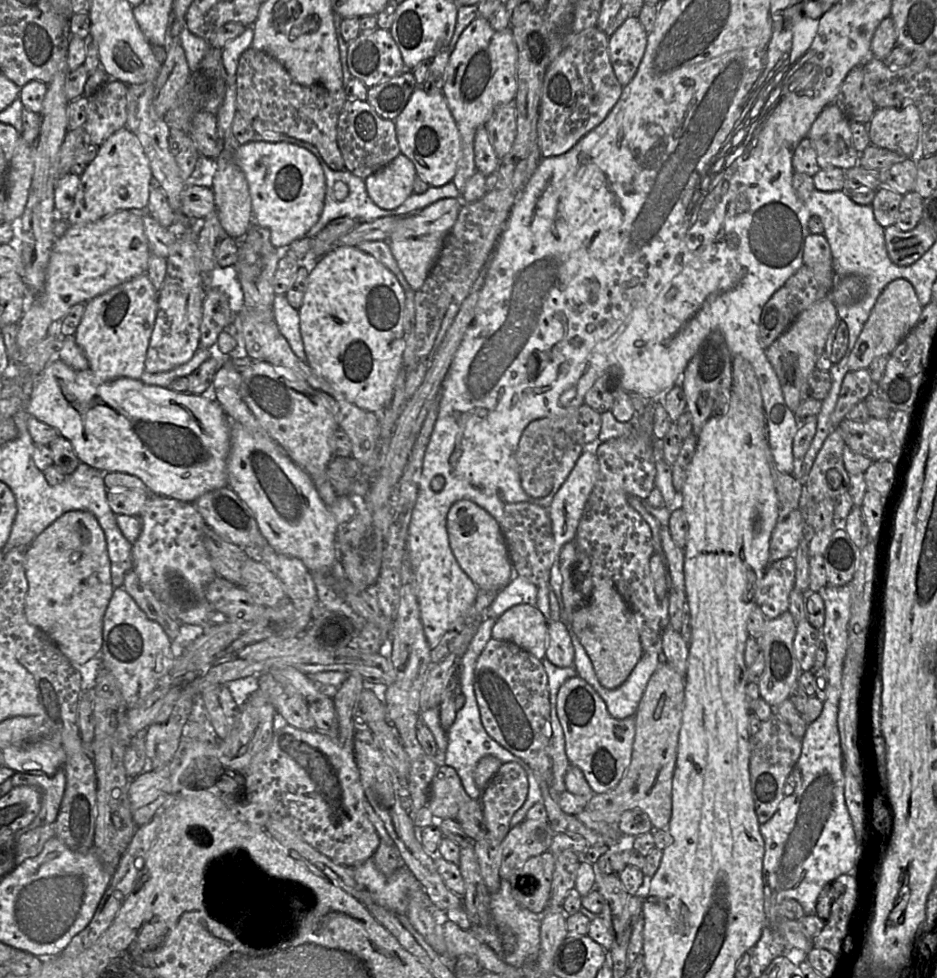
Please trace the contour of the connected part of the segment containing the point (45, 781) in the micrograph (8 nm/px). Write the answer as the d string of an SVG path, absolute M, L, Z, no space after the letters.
M64 767L54 775L16 772L11 780L14 787L31 786L41 795L40 811L33 821L23 828L24 833L56 821L66 787Z

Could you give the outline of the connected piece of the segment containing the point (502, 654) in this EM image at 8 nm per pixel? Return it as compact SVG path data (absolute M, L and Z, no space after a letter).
M492 638L475 664L474 690L481 721L488 735L510 753L522 759L534 772L542 793L548 822L555 834L567 832L580 834L585 838L588 846L618 844L619 840L612 840L610 837L588 828L575 815L565 813L558 804L559 793L554 787L552 760L548 754L548 744L551 738L550 700L548 676L542 661L511 642Z

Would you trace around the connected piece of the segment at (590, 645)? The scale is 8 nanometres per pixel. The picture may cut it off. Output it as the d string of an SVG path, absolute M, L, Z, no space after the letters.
M574 541L566 543L559 556L563 578L562 602L573 632L589 656L599 682L607 689L619 687L640 660L643 652L636 618L611 579L599 579L588 602L583 602L574 581L576 546Z

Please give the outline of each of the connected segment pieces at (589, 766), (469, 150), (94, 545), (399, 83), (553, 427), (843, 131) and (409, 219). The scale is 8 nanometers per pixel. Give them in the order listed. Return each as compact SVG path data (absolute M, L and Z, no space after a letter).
M577 675L567 679L558 690L557 716L570 764L581 769L594 793L615 788L631 762L635 714L624 719L613 718L597 691Z
M477 17L467 26L450 56L442 93L462 138L462 157L452 180L461 193L467 181L477 171L474 160L477 129L486 125L498 107L514 103L517 93L517 60L518 49L512 27L495 31L489 21L482 17Z
M88 511L66 512L28 546L25 556L28 622L42 630L80 668L94 662L103 645L103 619L114 587L105 533Z
M413 71L400 75L368 89L367 101L383 118L395 120L418 87Z
M582 404L562 418L542 418L530 422L523 430L516 451L521 486L532 498L543 498L552 491L555 474L565 450L575 444L593 448L598 443L601 414Z
M831 103L823 108L812 123L806 137L811 141L816 151L820 169L839 167L847 170L858 164L860 153L853 146L850 122L854 121L849 121L840 108L835 103Z
M444 198L420 211L412 212L398 219L398 225L391 233L388 244L405 279L414 291L422 287L434 267L445 240L458 218L461 207L461 199Z

